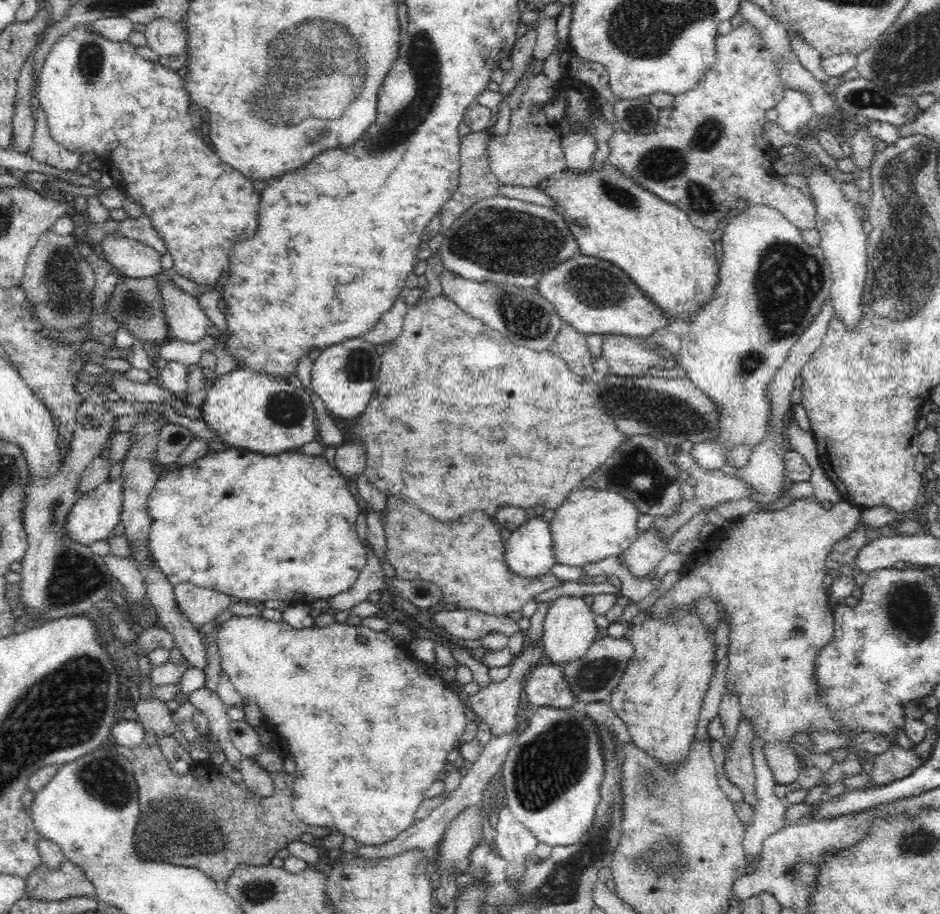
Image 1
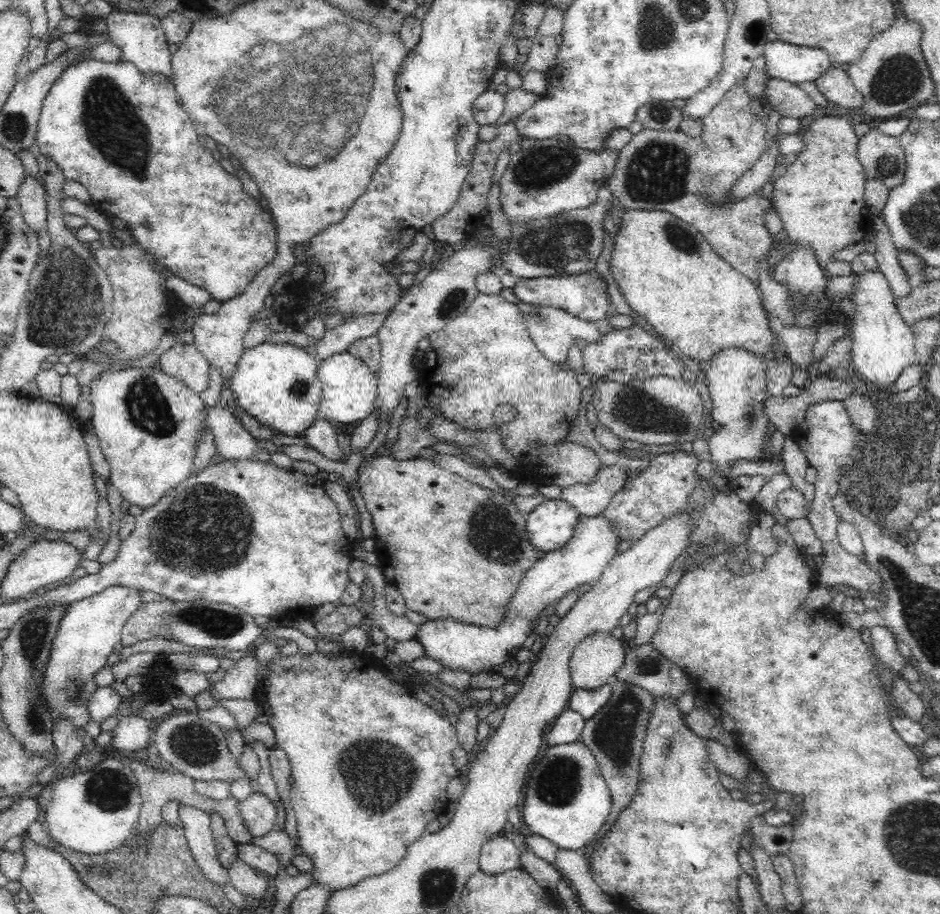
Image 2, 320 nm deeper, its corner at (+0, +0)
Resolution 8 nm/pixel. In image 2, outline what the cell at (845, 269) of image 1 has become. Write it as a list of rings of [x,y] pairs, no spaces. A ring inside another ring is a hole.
[[[867,271],[859,274],[858,282],[854,282],[857,291],[853,296],[852,304],[855,307],[851,319],[853,328],[851,360],[858,378],[874,385],[871,396],[874,396],[876,404],[879,401],[888,402],[885,394],[894,396],[896,392],[891,386],[897,381],[899,374],[916,362],[915,338],[911,327],[900,317],[894,295],[890,291],[886,277],[880,271]]]

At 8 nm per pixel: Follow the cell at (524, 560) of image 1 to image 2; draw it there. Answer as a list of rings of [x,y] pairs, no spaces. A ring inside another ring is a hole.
[[[560,498],[546,499],[527,515],[527,538],[537,551],[558,550],[571,539],[580,518],[568,502]]]

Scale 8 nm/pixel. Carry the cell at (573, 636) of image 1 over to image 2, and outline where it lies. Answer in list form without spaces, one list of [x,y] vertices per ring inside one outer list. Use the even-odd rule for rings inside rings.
[[[596,631],[582,638],[569,660],[573,686],[580,690],[594,690],[600,688],[602,685],[612,684],[615,674],[624,664],[625,649],[626,647],[624,647],[623,641],[620,640],[618,634]]]

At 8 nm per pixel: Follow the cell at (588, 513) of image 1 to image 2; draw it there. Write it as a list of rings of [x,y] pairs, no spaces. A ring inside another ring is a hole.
[[[603,515],[596,518],[582,517],[571,539],[562,548],[546,553],[530,568],[510,600],[506,613],[502,614],[500,626],[489,629],[486,626],[458,622],[453,618],[438,618],[419,625],[414,639],[422,645],[424,657],[435,660],[443,669],[468,671],[472,676],[482,672],[495,674],[496,667],[514,659],[512,650],[518,652],[522,648],[526,638],[535,632],[542,619],[541,614],[548,607],[554,610],[558,601],[568,592],[580,586],[589,586],[599,579],[608,563],[617,555],[618,543],[616,527]]]

